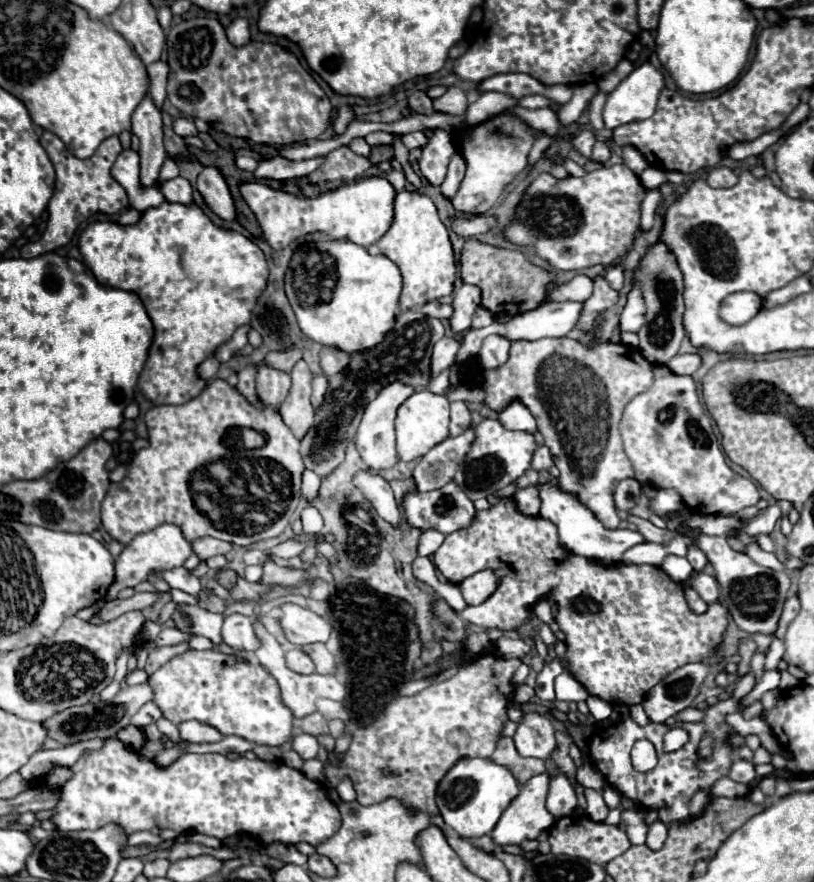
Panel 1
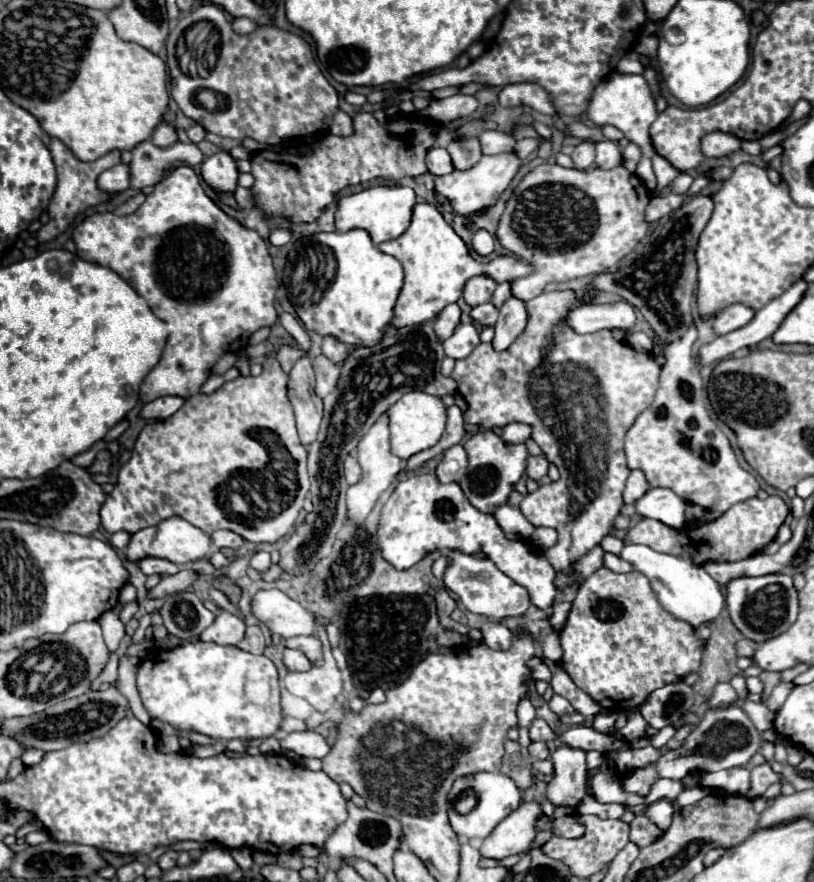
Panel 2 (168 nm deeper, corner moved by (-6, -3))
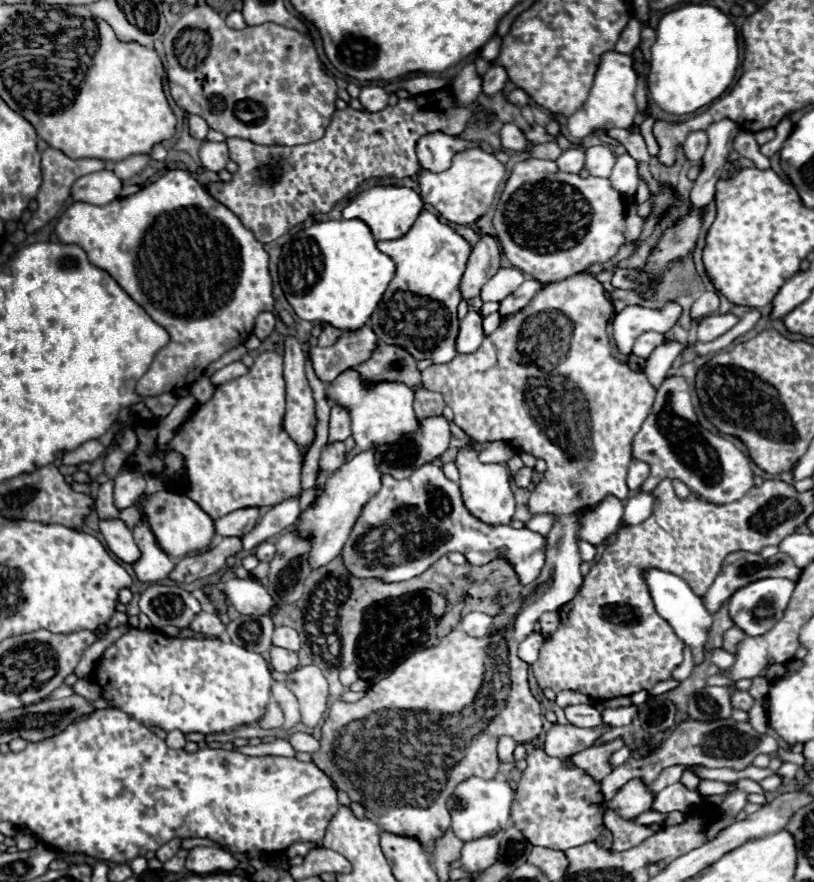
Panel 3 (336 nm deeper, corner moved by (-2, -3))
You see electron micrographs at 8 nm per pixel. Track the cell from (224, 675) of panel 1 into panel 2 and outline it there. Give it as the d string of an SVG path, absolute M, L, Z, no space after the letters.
M198 640L170 650L154 648L138 666L136 688L150 718L168 722L182 734L200 732L214 740L268 738L282 722L276 666L238 646Z

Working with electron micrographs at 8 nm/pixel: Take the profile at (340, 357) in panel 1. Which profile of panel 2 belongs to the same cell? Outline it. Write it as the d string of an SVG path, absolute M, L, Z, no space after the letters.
M324 336L324 342L322 342L322 354L328 356L332 362L336 364L342 364L344 358L348 356L348 346L340 340L336 340L334 336Z

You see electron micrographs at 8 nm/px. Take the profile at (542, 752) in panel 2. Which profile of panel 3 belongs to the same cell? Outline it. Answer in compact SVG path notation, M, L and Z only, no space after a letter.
M542 748L530 750L526 762L528 762L528 768L524 770L524 774L518 782L516 798L512 802L514 824L526 836L526 840L534 846L546 846L546 848L556 848L556 850L568 850L572 846L594 842L600 836L602 828L604 828L602 816L604 816L604 808L608 806L606 800L600 796L598 782L594 782L580 768L576 768L576 770L564 768L562 760L552 760Z

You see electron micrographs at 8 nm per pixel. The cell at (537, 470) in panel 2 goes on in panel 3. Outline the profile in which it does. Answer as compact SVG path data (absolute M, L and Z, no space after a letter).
M522 466L522 468L518 470L518 474L514 476L514 482L516 482L520 488L530 488L530 486L532 486L532 474L534 474L532 468Z

